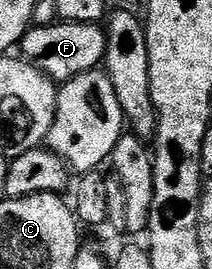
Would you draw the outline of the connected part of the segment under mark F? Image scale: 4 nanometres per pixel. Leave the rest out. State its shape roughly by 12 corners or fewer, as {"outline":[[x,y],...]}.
{"outline":[[69,20],[28,28],[21,56],[66,82],[103,63],[107,33]]}

